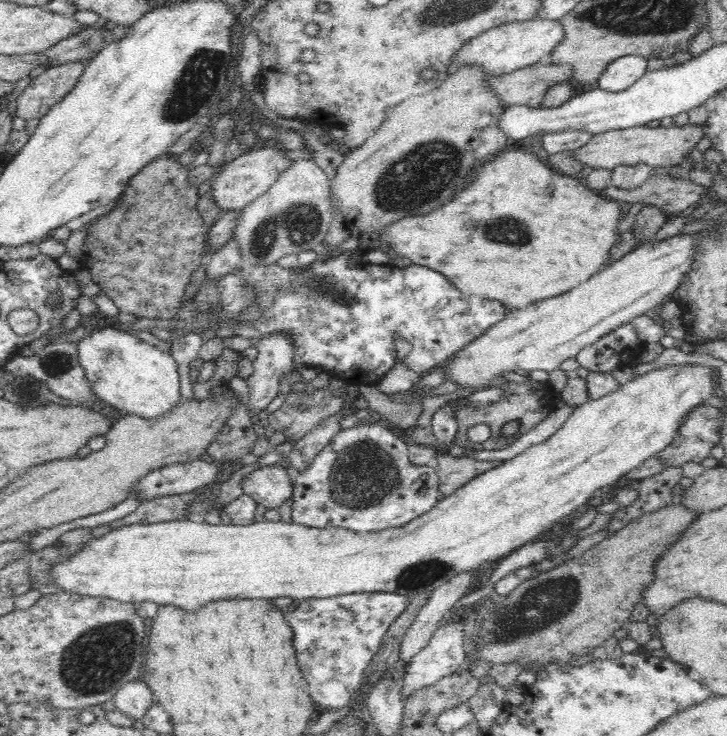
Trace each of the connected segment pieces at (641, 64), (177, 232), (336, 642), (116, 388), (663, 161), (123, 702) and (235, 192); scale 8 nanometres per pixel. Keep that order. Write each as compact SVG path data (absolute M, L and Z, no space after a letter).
M638 55L618 58L604 70L594 86L607 92L630 89L644 74L647 74L649 61Z
M164 152L132 176L127 190L119 197L120 206L90 222L81 248L82 267L88 269L92 280L121 312L138 318L170 320L177 317L190 274L206 262L204 249L208 225L196 209L198 188L188 183L189 169L178 163L177 158Z
M392 592L340 594L331 598L310 598L297 602L293 612L286 612L286 621L292 627L292 645L296 661L308 683L310 698L327 709L344 708L352 700L352 694L364 682L363 676L374 654L378 652L390 625L406 610L409 598Z
M117 326L89 330L86 338L78 342L77 353L92 392L110 406L115 415L156 418L181 402L176 359L170 353L143 342L134 332L126 332Z
M690 122L685 126L669 128L647 128L646 126L619 129L608 133L594 135L582 148L572 150L574 159L580 163L597 168L612 170L620 165L634 166L644 163L653 171L664 171L668 166L684 164L684 156L688 158L690 152L698 146L698 142L705 137L702 125Z
M131 681L118 689L113 698L115 708L136 720L141 718L156 703L152 689L144 682Z
M266 147L252 149L251 151L238 156L238 158L227 162L223 170L214 175L211 180L211 193L214 202L221 210L241 211L250 202L256 201L256 198L265 194L267 190L278 180L283 170L286 170L294 160L288 159L284 149Z

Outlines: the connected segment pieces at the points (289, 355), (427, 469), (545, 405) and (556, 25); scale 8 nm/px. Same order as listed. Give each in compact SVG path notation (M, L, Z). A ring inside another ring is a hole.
M284 333L263 337L257 349L254 371L247 378L250 397L247 406L254 414L266 411L268 404L278 396L280 378L294 367L292 339Z
M381 420L342 429L293 481L292 521L307 527L339 527L356 533L370 533L404 526L432 510L438 504L438 473L434 471L434 464L412 463L407 448L406 442Z
M529 380L524 382L508 381L501 386L501 397L498 402L490 403L482 407L474 407L474 405L460 406L455 412L458 423L458 432L454 438L454 444L472 450L488 450L494 448L506 448L521 434L526 434L535 426L539 425L557 405L558 390L551 386L548 382L539 383L538 381ZM518 420L520 427L517 432L510 437L502 437L500 429L504 428L508 422ZM476 424L487 424L491 429L490 438L483 443L472 442L468 439L468 430Z
M534 17L525 21L498 25L466 42L451 63L463 66L481 66L487 76L502 76L513 71L548 60L552 50L564 40L564 25L558 19Z

